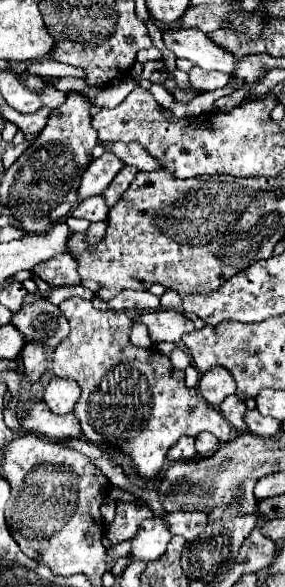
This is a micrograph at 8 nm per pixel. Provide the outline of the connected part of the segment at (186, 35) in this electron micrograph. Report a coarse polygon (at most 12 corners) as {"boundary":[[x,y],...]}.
{"boundary":[[175,28],[165,46],[203,70],[233,76],[235,56],[199,30]]}

